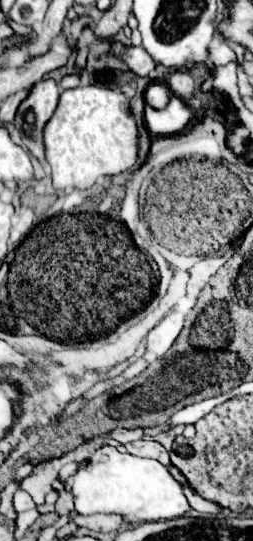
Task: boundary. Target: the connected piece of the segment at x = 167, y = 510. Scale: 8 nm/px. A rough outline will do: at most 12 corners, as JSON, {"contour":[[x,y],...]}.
{"contour":[[99,448],[73,476],[79,514],[125,524],[189,512],[157,460]]}

